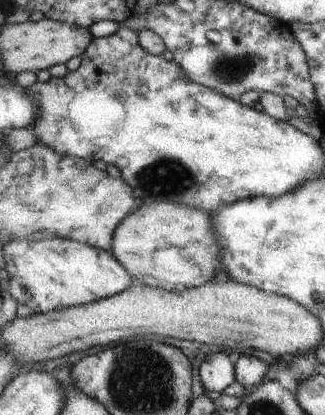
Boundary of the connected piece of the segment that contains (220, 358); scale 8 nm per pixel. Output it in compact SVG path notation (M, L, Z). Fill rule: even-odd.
M226 352L212 353L200 365L200 380L206 390L223 392L237 381L235 364Z

